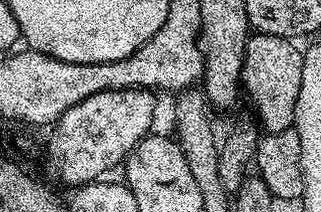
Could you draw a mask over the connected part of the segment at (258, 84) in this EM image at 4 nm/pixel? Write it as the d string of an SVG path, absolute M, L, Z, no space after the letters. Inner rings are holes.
M269 34L251 35L244 54L241 85L257 108L259 125L270 134L286 131L295 125L296 106L302 84L303 49L289 38Z

